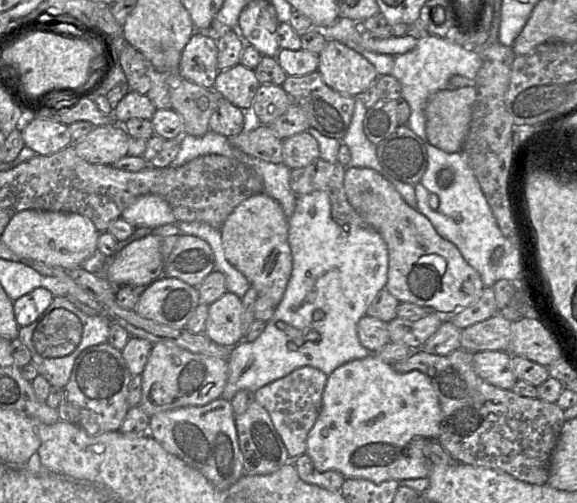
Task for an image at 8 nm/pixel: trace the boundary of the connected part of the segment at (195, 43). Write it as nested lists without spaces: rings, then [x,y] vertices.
[[[195,31],[182,52],[179,74],[192,83],[212,89],[219,72],[217,57],[217,41]]]

